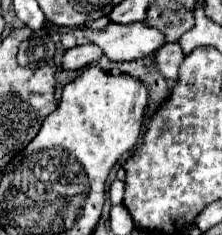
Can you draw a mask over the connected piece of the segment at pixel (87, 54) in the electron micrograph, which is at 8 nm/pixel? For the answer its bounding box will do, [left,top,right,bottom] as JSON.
[62,44,102,70]

